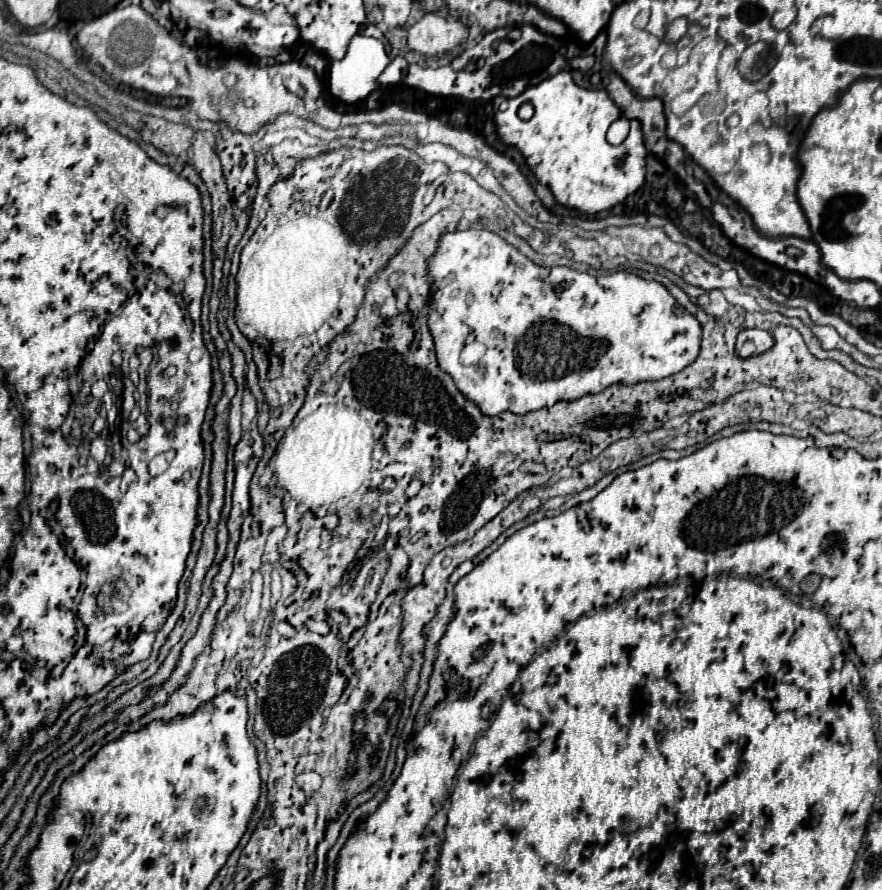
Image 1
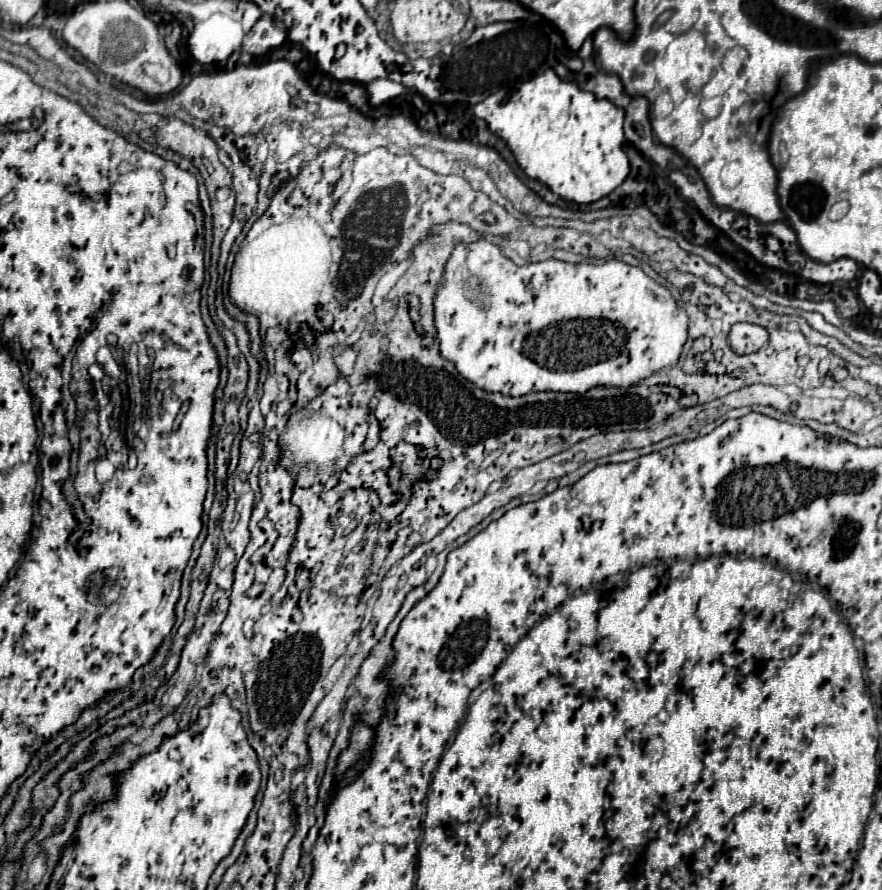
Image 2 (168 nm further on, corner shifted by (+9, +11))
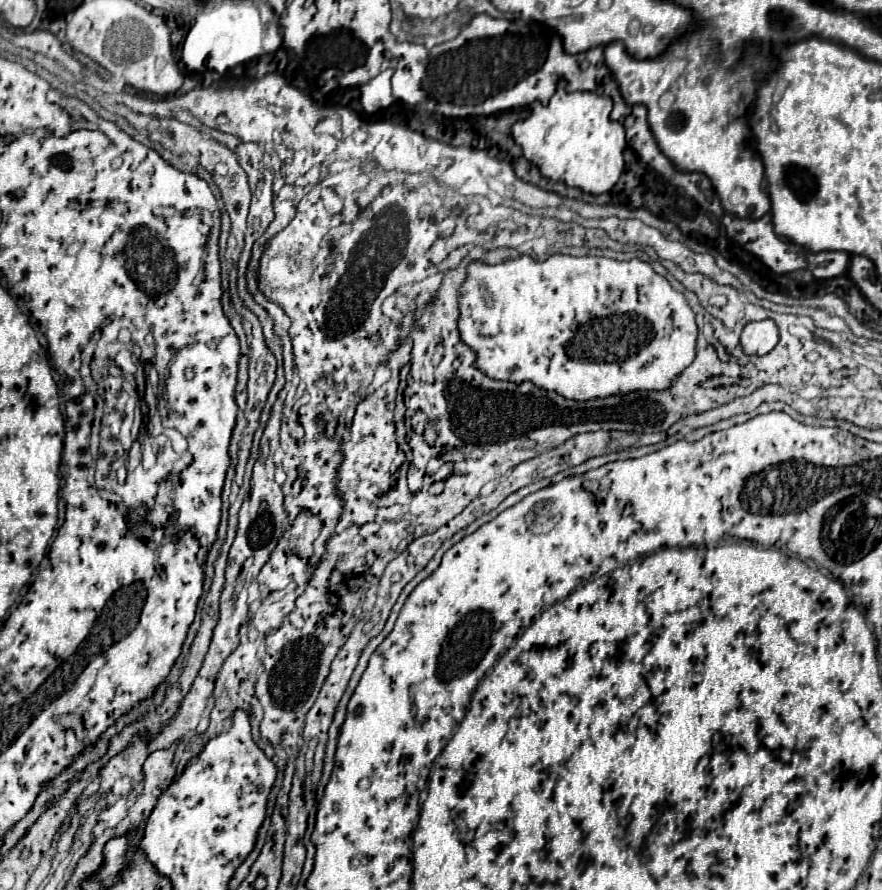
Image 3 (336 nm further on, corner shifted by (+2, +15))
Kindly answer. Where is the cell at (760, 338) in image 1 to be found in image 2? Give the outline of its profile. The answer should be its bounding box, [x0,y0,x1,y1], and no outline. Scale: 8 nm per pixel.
[728,322,768,354]

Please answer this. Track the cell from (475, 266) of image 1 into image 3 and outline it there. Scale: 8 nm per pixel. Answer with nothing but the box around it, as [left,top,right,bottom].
[459,254,697,400]

